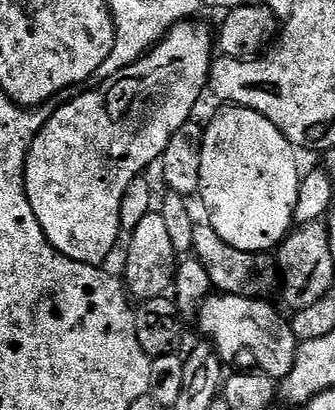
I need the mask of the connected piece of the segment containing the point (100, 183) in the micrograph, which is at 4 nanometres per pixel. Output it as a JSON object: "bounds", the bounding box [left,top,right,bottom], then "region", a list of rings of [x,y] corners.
{"bounds":[26,22,216,265],"region":[[[198,22],[178,24],[135,64],[107,75],[99,88],[80,93],[75,100],[60,105],[51,116],[49,113],[45,117],[26,156],[26,193],[36,222],[40,222],[48,242],[60,254],[76,262],[105,265],[118,244],[118,235],[124,232],[120,218],[124,190],[132,186],[137,176],[143,175],[150,162],[162,158],[168,142],[172,142],[172,134],[176,134],[180,126],[191,123],[193,116],[190,115],[202,91],[207,91],[210,65],[216,59],[212,32],[194,23]]]}

